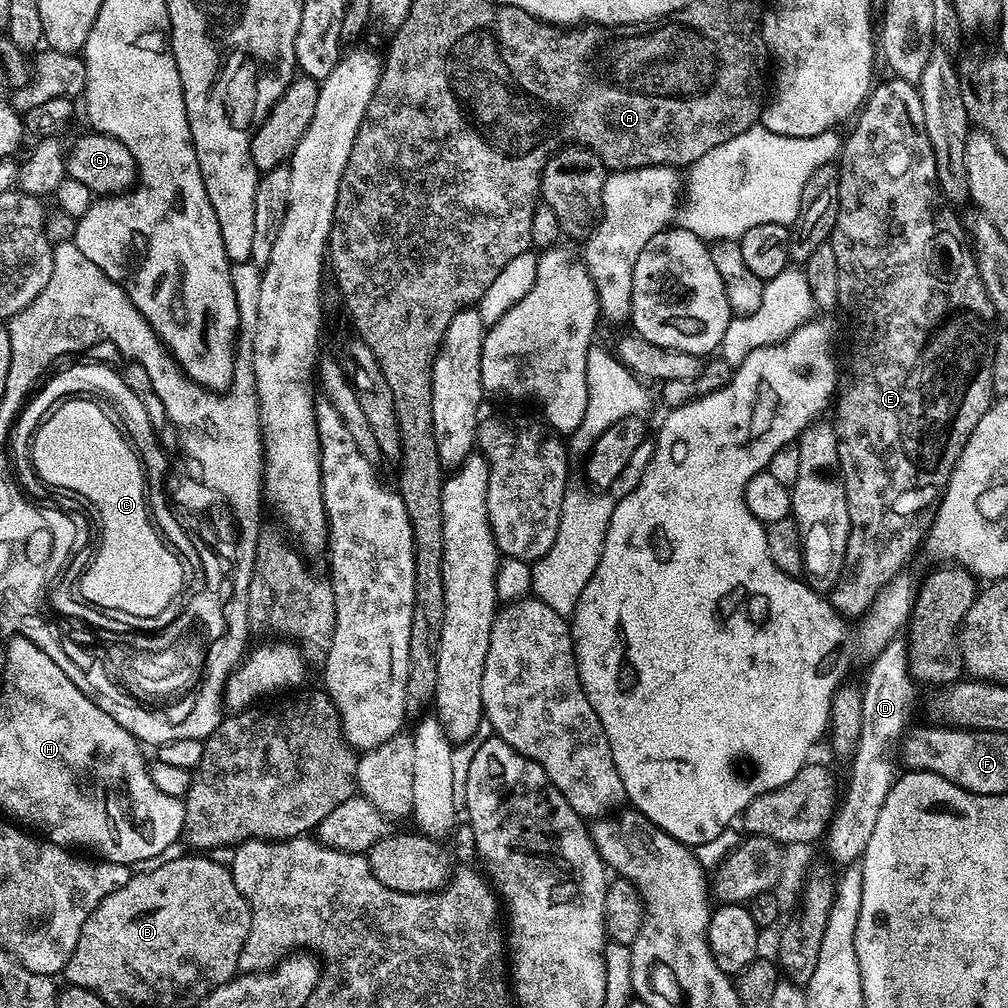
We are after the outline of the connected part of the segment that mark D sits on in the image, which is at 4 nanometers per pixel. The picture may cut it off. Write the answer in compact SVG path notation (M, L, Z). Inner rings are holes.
M895 638L889 641L878 655L871 657L869 664L872 665L868 668L868 677L862 680L862 734L858 738L856 753L850 758L852 774L848 778L848 790L845 794L843 791L842 801L832 816L826 833L828 852L832 855L833 860L831 863L840 864L839 866L857 863L863 857L866 842L870 842L870 834L874 834L878 814L882 814L882 802L886 802L886 794L890 794L892 784L898 778L898 771L896 772L896 764L898 768L897 748L913 723L913 721L911 722L912 703L915 702L916 691L918 691L918 685L912 679L908 669L908 646L903 639Z

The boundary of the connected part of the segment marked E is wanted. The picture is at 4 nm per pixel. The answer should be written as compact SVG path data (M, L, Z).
M887 78L875 85L864 101L858 115L856 125L849 136L845 135L838 157L840 169L840 213L834 222L834 230L830 243L834 250L834 259L838 262L838 304L852 315L856 323L856 349L852 352L852 361L848 364L848 377L843 377L834 397L834 412L836 408L836 441L838 442L838 462L840 473L844 476L846 490L846 510L850 510L850 534L846 542L844 565L838 574L838 582L834 582L830 599L832 607L845 618L859 618L871 609L878 594L886 585L901 575L908 564L908 559L915 554L928 535L928 527L936 516L936 506L944 494L950 474L970 438L974 434L974 426L986 414L986 410L994 403L992 390L992 359L994 358L994 333L998 328L998 317L990 302L990 294L986 294L986 286L982 286L982 278L978 274L976 260L972 256L971 247L966 243L966 233L961 217L956 216L953 205L944 197L940 184L936 181L936 163L934 150L930 146L930 138L926 138L926 118L922 114L922 98L919 87L913 81L899 78Z

